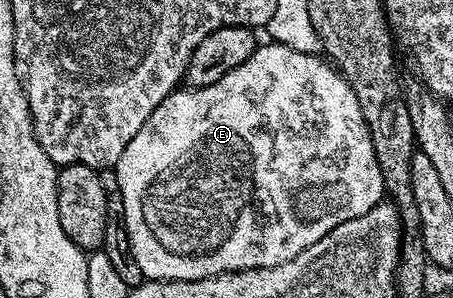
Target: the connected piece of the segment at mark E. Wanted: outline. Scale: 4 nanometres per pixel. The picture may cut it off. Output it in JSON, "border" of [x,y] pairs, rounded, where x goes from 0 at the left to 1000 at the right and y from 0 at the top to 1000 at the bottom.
{"border":[[[609,144],[570,148],[545,211],[519,225],[519,238],[501,238],[492,265],[457,292],[400,292],[373,312],[369,332],[360,332],[360,346],[333,372],[325,413],[307,426],[307,453],[280,480],[280,507],[272,507],[260,534],[254,577],[272,668],[276,772],[289,842],[298,856],[298,883],[307,883],[307,909],[316,909],[320,933],[331,943],[428,943],[486,916],[623,889],[687,829],[687,815],[704,815],[704,802],[713,802],[722,775],[748,762],[748,748],[819,708],[819,695],[834,688],[852,658],[845,587],[828,534],[828,493],[801,399],[801,372],[792,372],[784,305],[775,305],[759,258],[724,201]]]}

